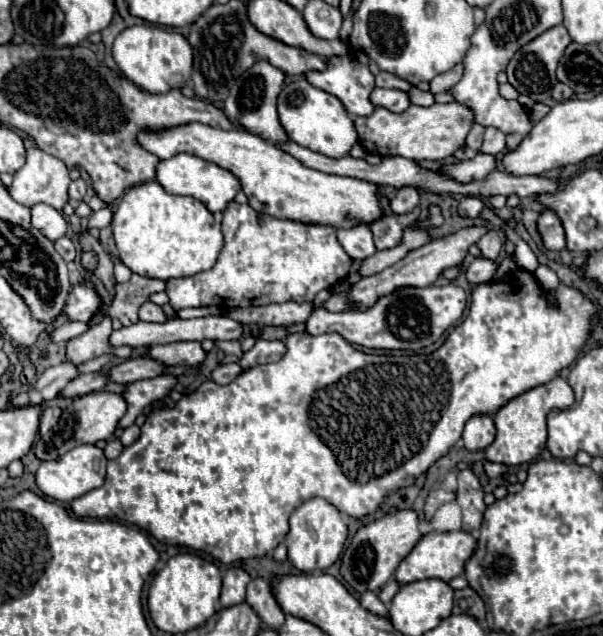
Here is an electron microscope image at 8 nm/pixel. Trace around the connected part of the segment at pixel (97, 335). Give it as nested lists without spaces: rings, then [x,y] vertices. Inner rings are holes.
[[[105,317],[95,326],[91,326],[87,332],[81,336],[75,336],[67,342],[67,360],[73,364],[83,364],[91,358],[97,358],[101,354],[114,354],[123,359],[128,359],[130,355],[127,353],[115,353],[116,348],[111,348],[107,342],[107,336],[111,334],[112,320],[110,317]]]

